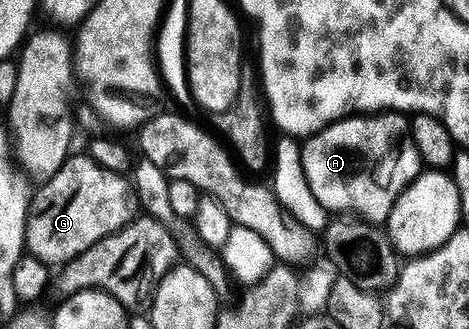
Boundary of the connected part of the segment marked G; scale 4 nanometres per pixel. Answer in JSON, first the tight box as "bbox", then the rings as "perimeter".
{"bbox":[26,153,139,265],"perimeter":[[[72,153],[31,196],[31,210],[27,212],[26,254],[48,265],[62,265],[73,261],[85,249],[97,245],[105,237],[117,233],[136,218],[139,199],[127,175],[101,169],[90,154]]]}

